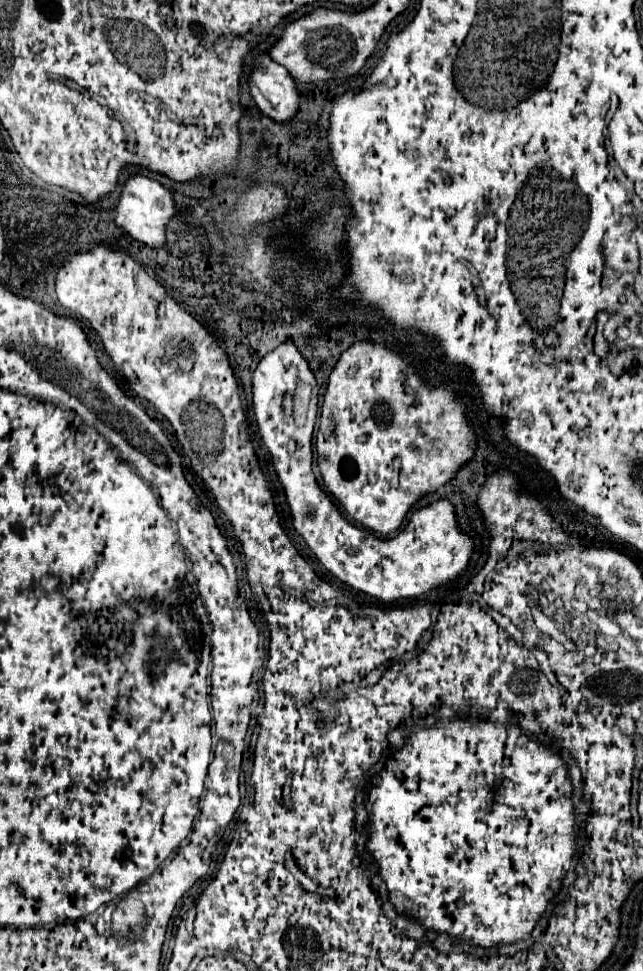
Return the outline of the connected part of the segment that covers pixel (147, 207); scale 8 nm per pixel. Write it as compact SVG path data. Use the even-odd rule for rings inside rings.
M135 172L127 178L127 182L121 188L121 194L115 206L115 224L125 232L129 232L131 238L151 248L159 248L165 244L165 226L173 214L175 214L175 206L173 206L171 192L165 186L161 186L155 178Z

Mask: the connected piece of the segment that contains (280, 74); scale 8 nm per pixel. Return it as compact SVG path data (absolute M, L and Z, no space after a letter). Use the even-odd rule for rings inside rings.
M267 54L255 58L247 86L261 112L273 120L291 120L299 110L299 94L293 78Z

